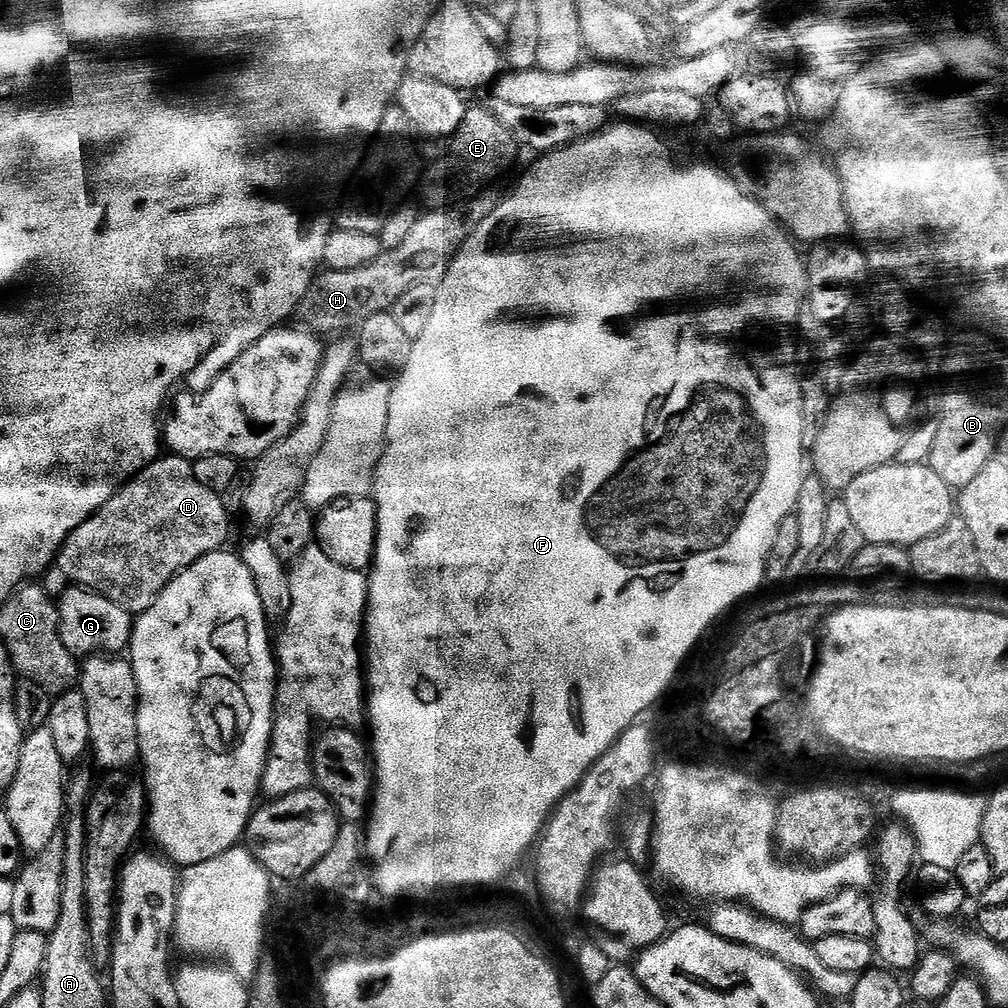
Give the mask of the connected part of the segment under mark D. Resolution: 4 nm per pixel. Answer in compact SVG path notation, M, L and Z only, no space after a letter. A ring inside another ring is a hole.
M164 454L152 461L151 464L145 465L140 472L136 473L131 480L125 480L123 484L117 488L114 495L108 501L93 513L92 516L86 518L72 533L66 538L64 545L60 547L60 555L58 557L58 567L67 574L69 581L73 585L82 588L91 588L94 592L101 592L106 598L110 598L110 602L114 602L118 606L122 606L126 611L133 614L145 612L145 610L156 601L156 596L175 576L182 570L186 570L194 562L198 562L198 558L202 558L210 552L219 552L225 547L224 544L228 540L228 508L224 505L224 500L217 489L206 486L202 482L198 482L198 478L192 469L193 461L185 460L183 456L175 454Z

